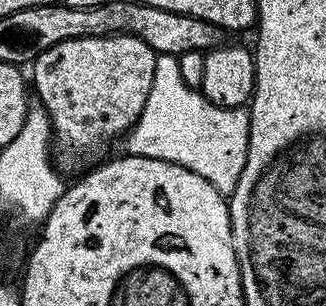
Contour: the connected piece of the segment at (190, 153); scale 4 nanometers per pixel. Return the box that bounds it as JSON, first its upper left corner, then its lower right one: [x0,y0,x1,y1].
[124,53,250,195]

